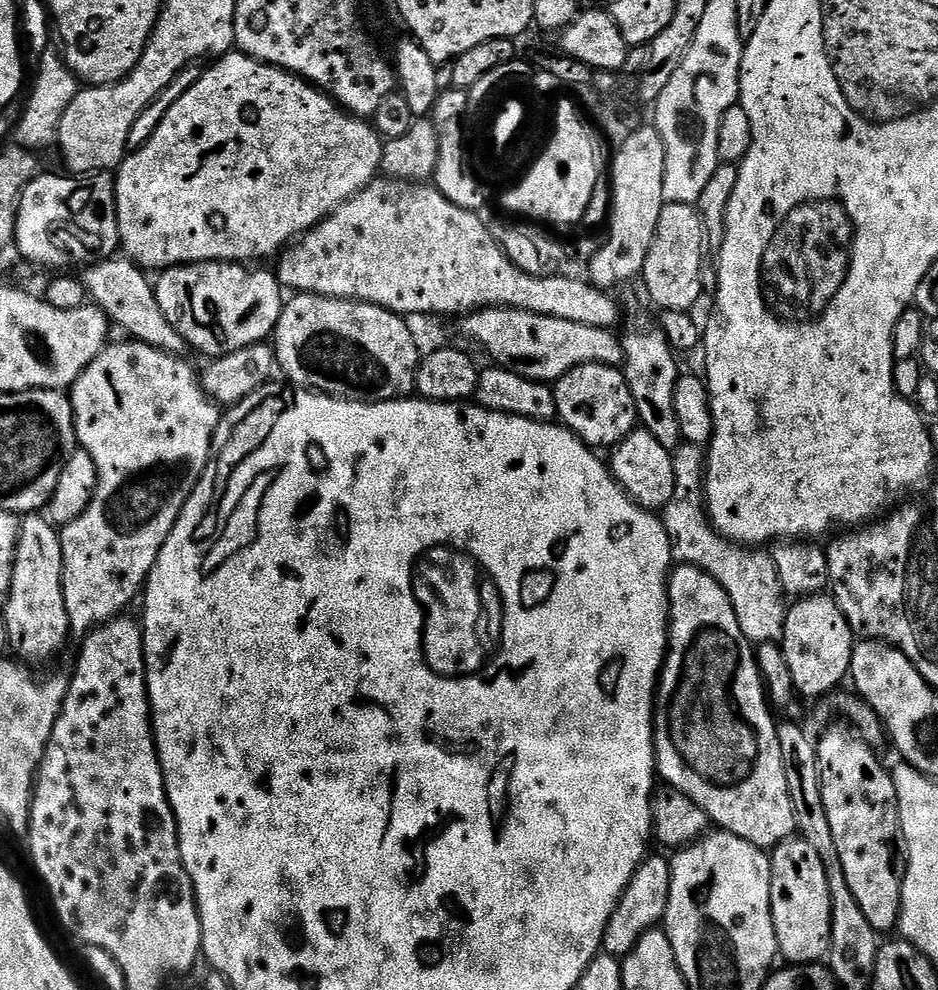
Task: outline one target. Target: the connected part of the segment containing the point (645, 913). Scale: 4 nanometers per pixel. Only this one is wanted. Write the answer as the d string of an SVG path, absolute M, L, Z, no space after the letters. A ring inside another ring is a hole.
M652 854L641 862L638 870L630 878L630 882L606 926L603 951L607 955L617 958L630 955L641 936L653 931L663 921L670 898L671 877L672 865L667 855L664 857Z

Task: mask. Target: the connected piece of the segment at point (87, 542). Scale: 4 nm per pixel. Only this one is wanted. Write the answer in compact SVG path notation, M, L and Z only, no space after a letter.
M124 338L121 344L109 343L94 358L91 366L82 373L75 384L70 389L70 399L72 402L72 416L76 419L76 443L83 451L94 458L96 467L96 489L92 495L92 501L86 506L86 510L74 522L63 525L59 529L60 545L62 546L62 558L64 559L64 569L62 570L62 590L64 591L64 601L68 611L68 623L73 633L87 633L98 624L106 620L119 617L120 612L132 599L141 595L142 589L147 585L148 575L152 573L153 566L156 565L158 554L170 538L178 518L182 514L182 506L190 498L194 486L202 478L202 474L208 469L209 460L214 456L214 444L212 439L216 436L216 427L220 424L221 405L212 400L200 387L200 377L197 369L192 369L179 355L171 352L163 352L150 344L143 344L141 340L135 338Z

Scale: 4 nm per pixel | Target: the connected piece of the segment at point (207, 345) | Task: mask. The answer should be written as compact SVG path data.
M205 262L203 264L182 264L175 268L165 268L159 273L160 277L155 277L154 287L156 289L156 297L158 298L158 306L162 306L162 314L166 314L166 318L170 322L170 326L174 326L174 330L178 330L178 334L182 334L182 338L193 349L197 348L200 352L205 352L208 358L217 356L225 356L234 350L242 350L251 344L259 344L267 341L269 337L276 331L276 323L280 317L280 311L284 309L286 303L285 293L282 291L282 285L271 271L255 272L255 267L245 266L240 262Z

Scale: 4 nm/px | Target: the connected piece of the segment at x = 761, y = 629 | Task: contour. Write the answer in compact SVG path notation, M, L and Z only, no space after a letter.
M682 442L671 449L671 453L674 462L674 494L662 509L662 519L670 538L673 561L677 565L693 564L718 581L734 606L734 614L738 614L738 626L742 626L742 634L746 634L753 645L779 641L784 635L786 593L771 555L764 550L734 544L713 528L704 502L705 449L698 444Z

